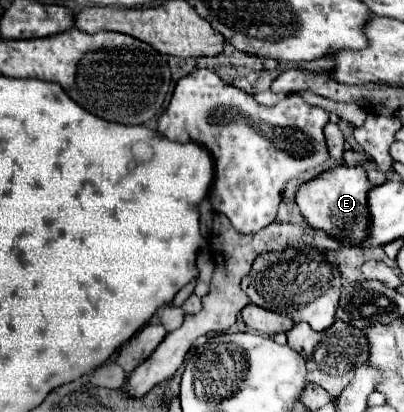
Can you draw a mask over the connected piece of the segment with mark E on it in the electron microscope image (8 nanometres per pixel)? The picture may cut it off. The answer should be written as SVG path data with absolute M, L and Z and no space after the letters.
M338 165L322 173L318 179L302 185L296 193L296 203L310 227L328 233L330 237L334 237L344 245L362 247L370 229L370 213L368 213L370 187L372 185L368 181L368 175L360 165L358 167Z

